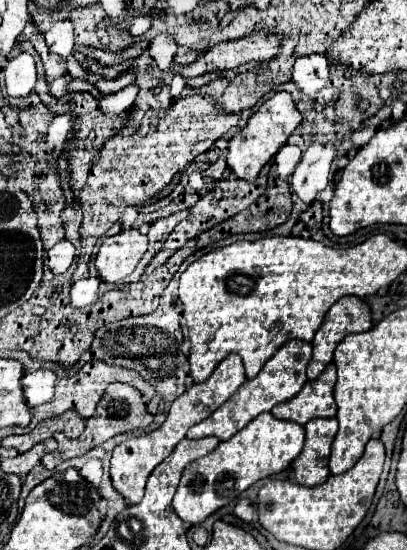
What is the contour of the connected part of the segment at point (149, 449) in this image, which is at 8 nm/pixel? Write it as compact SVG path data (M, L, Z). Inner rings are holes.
M228 354L214 370L214 374L202 382L202 384L194 384L190 388L186 388L184 394L180 394L174 402L172 408L168 412L166 422L150 432L150 434L142 434L140 438L130 438L124 440L122 444L118 444L112 452L112 460L110 460L110 478L112 478L112 486L116 492L120 492L124 496L124 500L128 504L138 504L144 496L144 484L148 480L148 476L152 474L152 470L164 460L168 458L168 454L178 446L178 442L186 436L188 428L206 420L218 406L222 406L238 388L240 384L246 380L244 376L244 366L242 366L242 358L238 354Z

